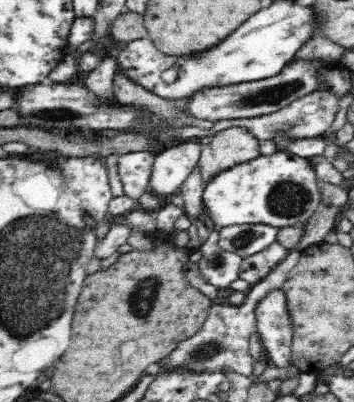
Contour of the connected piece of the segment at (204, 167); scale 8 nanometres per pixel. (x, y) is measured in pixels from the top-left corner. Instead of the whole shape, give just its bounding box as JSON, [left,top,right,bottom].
[197,127,262,185]

